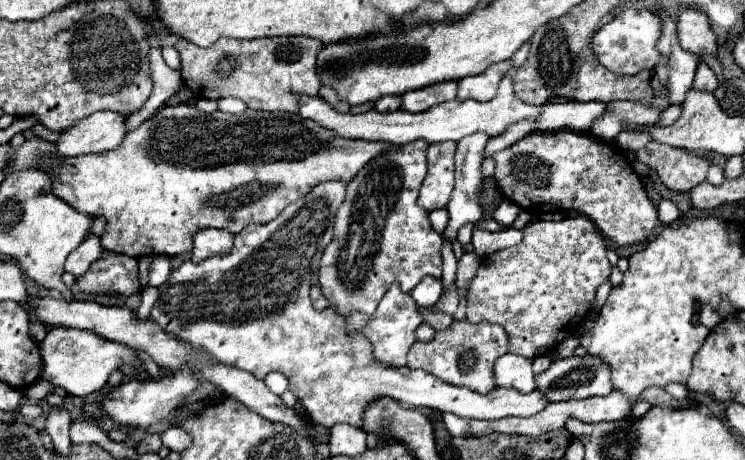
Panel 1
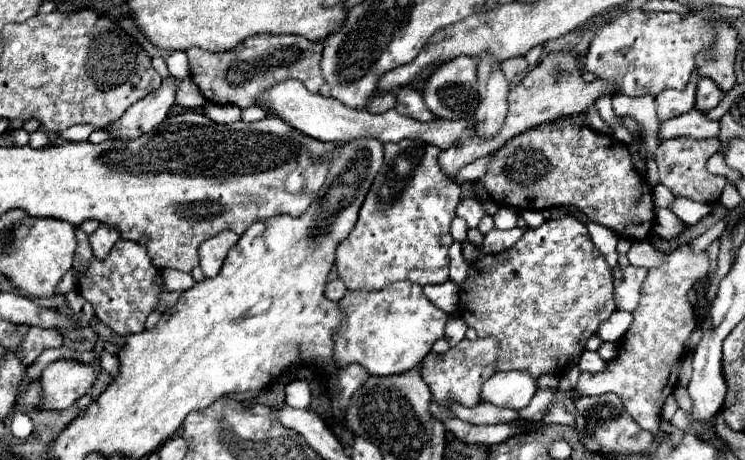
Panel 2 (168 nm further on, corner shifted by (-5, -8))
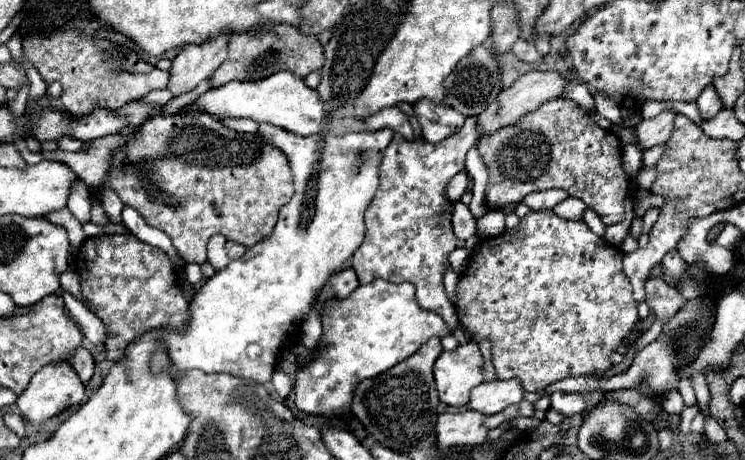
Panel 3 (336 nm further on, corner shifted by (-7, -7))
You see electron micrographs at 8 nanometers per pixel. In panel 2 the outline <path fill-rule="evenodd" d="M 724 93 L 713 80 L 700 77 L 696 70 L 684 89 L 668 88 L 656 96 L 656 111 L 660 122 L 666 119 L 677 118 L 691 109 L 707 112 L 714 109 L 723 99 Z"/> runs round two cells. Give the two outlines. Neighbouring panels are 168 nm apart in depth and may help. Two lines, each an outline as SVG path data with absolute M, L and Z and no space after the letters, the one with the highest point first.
M693 70L692 76L684 89L668 88L656 96L656 111L660 122L665 122L666 119L677 118L679 115L683 115L695 108L699 78L697 71Z
M707 77L698 79L695 109L707 112L714 109L723 99L724 93L713 80Z

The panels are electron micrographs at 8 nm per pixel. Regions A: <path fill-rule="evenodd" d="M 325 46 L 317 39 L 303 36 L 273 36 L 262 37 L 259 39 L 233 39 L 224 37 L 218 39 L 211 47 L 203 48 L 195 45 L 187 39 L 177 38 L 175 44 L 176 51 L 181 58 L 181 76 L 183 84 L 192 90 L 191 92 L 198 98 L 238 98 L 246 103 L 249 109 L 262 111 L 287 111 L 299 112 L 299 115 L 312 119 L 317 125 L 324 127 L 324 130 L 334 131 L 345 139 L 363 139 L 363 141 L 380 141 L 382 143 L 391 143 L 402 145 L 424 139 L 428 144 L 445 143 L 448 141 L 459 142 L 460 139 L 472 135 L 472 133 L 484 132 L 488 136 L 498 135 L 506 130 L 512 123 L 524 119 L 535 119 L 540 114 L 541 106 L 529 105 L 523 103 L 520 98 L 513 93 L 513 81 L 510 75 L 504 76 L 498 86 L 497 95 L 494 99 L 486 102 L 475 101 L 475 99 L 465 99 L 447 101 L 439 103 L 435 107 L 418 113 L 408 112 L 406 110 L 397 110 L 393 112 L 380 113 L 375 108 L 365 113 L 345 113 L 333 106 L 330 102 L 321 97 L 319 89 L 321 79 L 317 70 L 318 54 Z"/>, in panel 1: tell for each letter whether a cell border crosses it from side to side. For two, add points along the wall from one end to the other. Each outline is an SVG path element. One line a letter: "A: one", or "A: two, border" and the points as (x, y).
A: two, border (317, 94), (302, 93), (296, 99), (298, 110)

